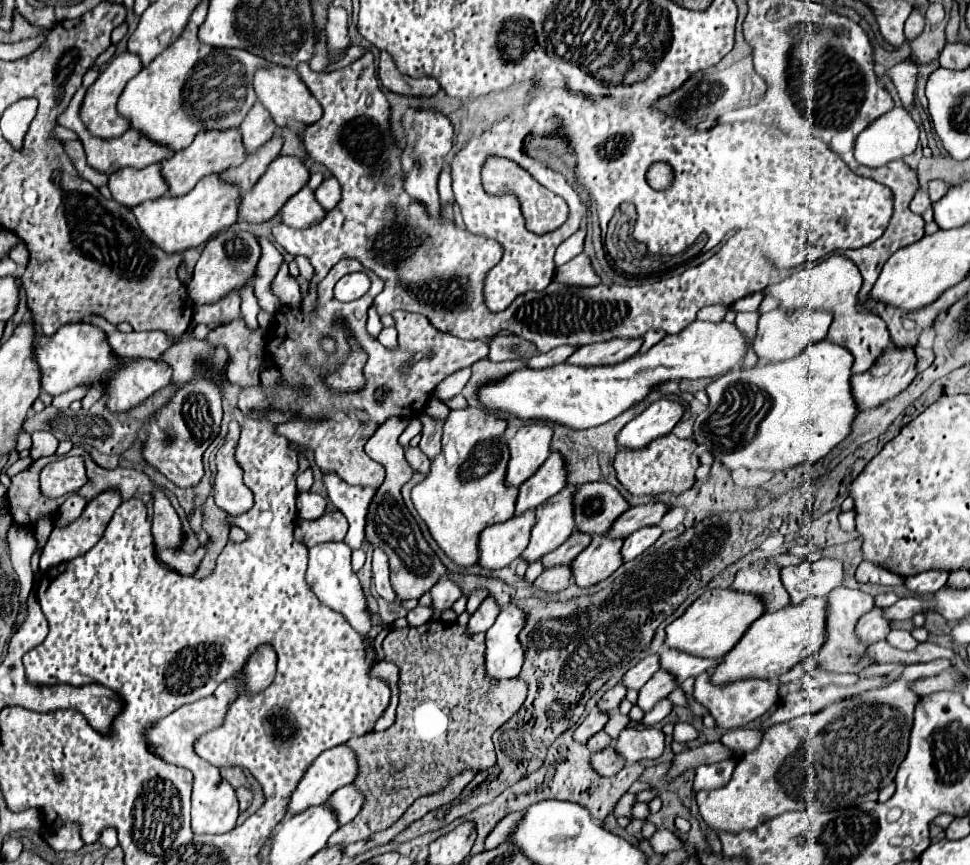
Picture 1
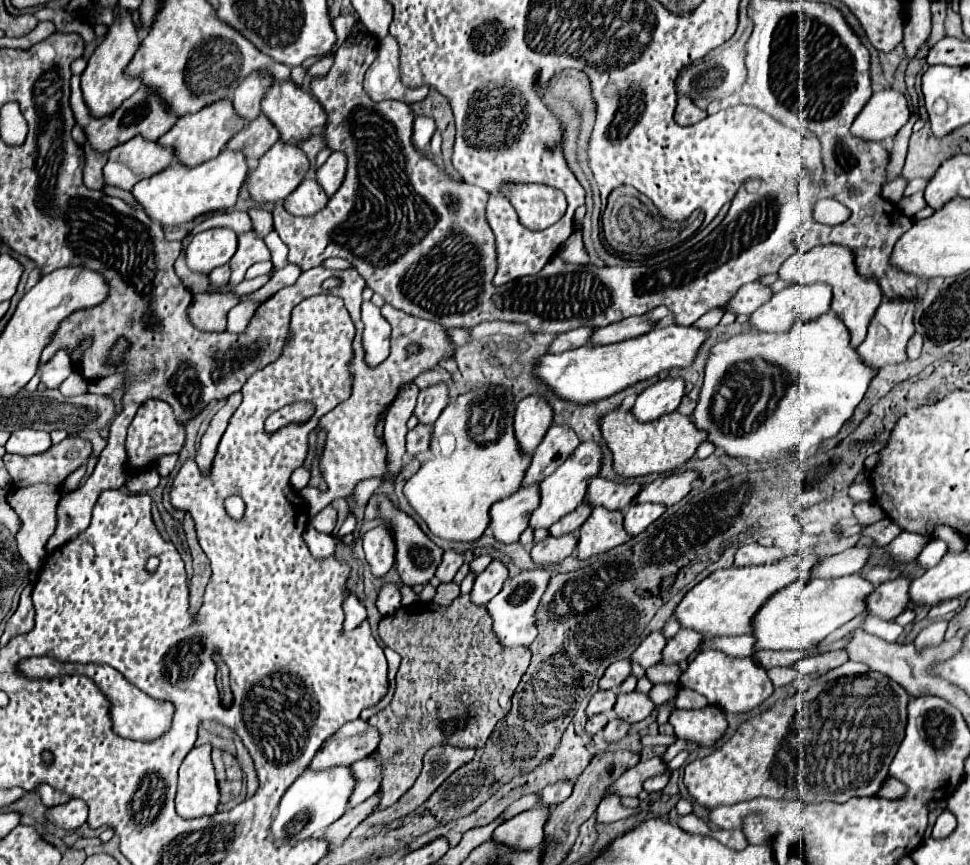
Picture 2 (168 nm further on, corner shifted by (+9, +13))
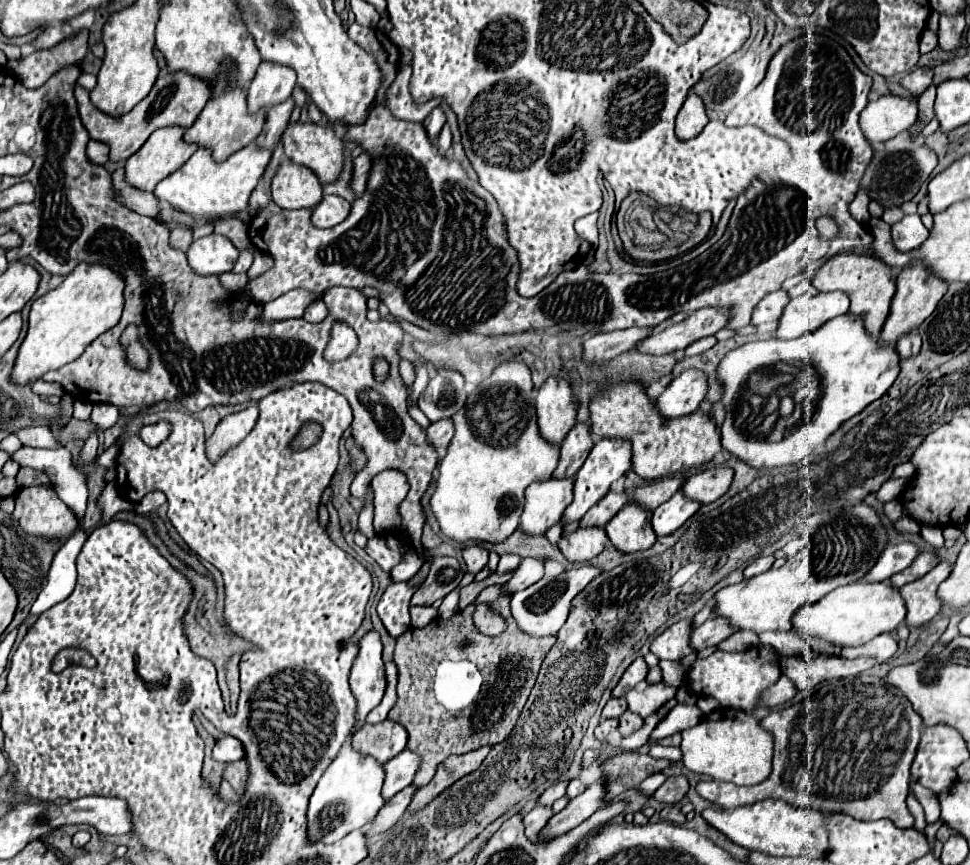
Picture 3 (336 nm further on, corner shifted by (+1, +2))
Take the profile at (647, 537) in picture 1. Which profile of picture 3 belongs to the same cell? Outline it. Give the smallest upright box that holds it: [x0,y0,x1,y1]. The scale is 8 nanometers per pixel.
[652,493,700,537]

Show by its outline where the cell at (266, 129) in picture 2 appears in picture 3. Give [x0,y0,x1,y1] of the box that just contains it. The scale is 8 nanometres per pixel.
[256,99,294,151]

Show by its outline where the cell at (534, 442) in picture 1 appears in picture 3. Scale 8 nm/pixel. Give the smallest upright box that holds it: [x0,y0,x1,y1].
[536,377,576,445]

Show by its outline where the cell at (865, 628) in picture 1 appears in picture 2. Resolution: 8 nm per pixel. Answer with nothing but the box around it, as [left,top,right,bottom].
[868,576,910,620]

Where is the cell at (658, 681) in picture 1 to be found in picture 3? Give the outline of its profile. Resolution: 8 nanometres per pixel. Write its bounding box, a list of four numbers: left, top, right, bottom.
[690,617,734,653]

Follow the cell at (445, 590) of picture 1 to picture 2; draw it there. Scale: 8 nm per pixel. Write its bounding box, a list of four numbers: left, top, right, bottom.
[436,550,464,582]

